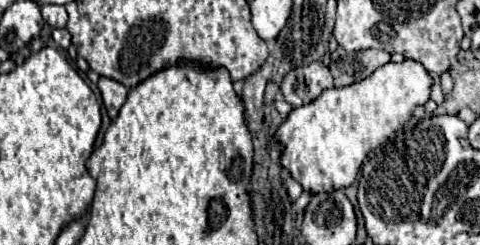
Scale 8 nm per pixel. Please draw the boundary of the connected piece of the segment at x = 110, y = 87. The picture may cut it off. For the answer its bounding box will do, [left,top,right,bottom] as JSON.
[99,77,129,119]

